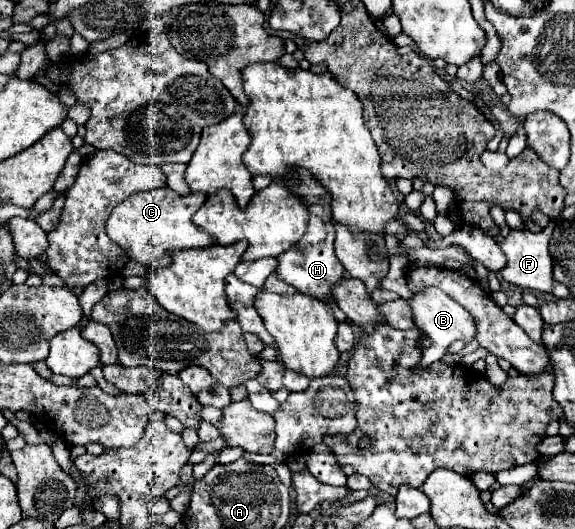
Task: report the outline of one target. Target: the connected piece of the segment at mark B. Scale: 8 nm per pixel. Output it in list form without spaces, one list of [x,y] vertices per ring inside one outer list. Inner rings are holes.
[[[425,288],[425,292],[415,294],[409,304],[411,304],[411,308],[413,308],[415,326],[417,326],[421,332],[425,332],[425,334],[431,338],[431,342],[433,342],[431,348],[423,350],[417,368],[423,370],[423,368],[431,366],[433,362],[441,360],[441,358],[447,354],[447,346],[453,344],[455,340],[461,340],[461,342],[465,342],[465,344],[469,344],[471,340],[475,340],[477,326],[475,326],[473,316],[471,316],[461,304],[457,304],[455,300],[445,298],[445,294],[443,294],[441,290],[437,290],[437,288]]]

